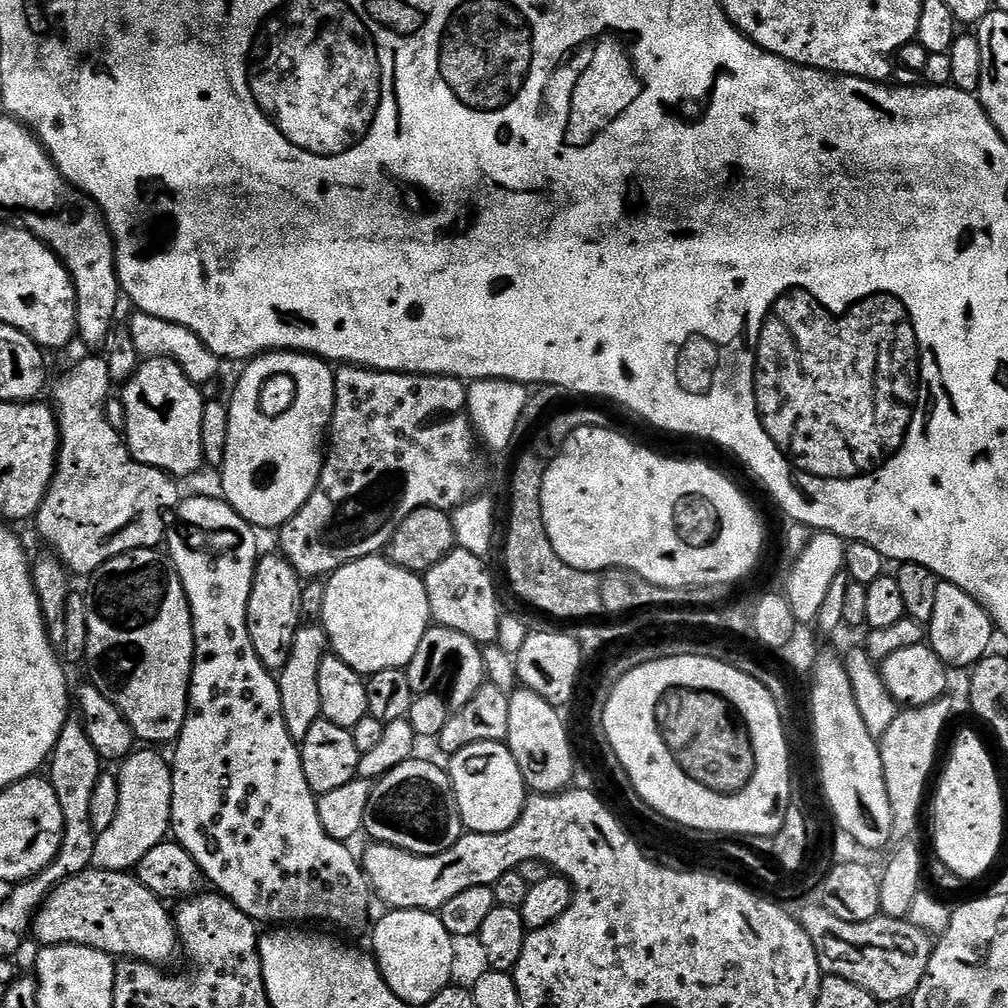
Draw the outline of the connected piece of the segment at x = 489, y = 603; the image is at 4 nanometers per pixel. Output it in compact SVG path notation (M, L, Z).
M458 546L453 552L446 554L446 558L438 562L438 566L434 566L422 576L433 621L441 628L466 634L466 638L481 646L496 643L502 615L500 596L496 593L492 572L484 563L481 557Z

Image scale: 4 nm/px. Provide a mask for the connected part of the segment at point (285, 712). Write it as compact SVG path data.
M312 622L309 626L301 626L296 632L294 646L290 650L290 658L284 668L279 669L280 676L280 704L278 700L278 714L284 719L284 731L290 734L290 738L297 742L302 742L306 734L314 727L314 722L322 719L320 711L322 710L322 693L318 690L318 670L322 666L325 656L330 652L330 641L328 635L324 633L323 627L319 623Z

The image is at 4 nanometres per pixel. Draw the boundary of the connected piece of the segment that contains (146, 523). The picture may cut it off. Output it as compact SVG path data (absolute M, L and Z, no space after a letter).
M88 354L56 384L54 411L60 426L60 455L56 458L56 472L48 485L48 493L36 511L34 525L41 538L52 547L49 549L60 557L69 573L77 577L91 577L98 566L127 552L139 548L159 549L166 540L164 523L170 520L182 499L182 491L176 485L179 483L168 473L135 460L128 452L122 432L108 421L106 397L113 388L106 359L100 354Z

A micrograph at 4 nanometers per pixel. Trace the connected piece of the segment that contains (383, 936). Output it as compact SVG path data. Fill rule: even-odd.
M413 908L385 911L385 916L372 932L372 948L376 965L390 990L406 1006L427 1006L441 990L453 983L452 971L456 968L457 941L442 926L435 912ZM376 951L376 952L375 952Z

